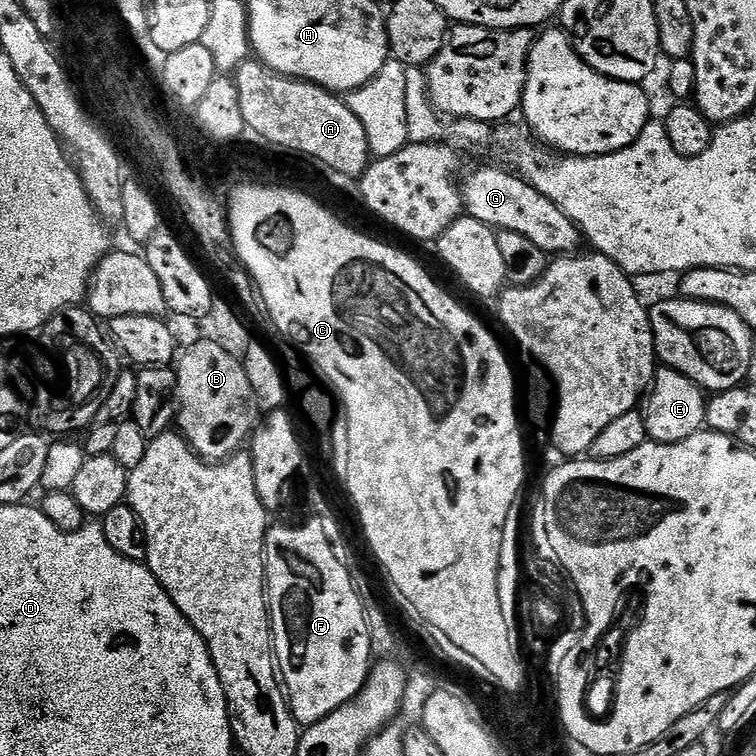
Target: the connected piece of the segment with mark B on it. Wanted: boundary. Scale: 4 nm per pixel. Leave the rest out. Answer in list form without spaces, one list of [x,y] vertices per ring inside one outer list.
[[[199,339],[185,352],[183,349],[174,364],[178,428],[199,456],[209,462],[223,462],[235,459],[243,449],[240,447],[244,443],[245,447],[257,431],[256,391],[241,359],[222,350],[216,341]]]

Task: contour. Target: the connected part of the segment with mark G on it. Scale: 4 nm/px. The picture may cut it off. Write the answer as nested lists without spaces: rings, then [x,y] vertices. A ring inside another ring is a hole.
[[[480,168],[462,180],[465,213],[491,228],[523,234],[543,252],[575,253],[579,249],[576,247],[582,244],[579,228],[570,222],[570,218],[566,218],[562,210],[558,210],[558,206],[554,206],[554,202],[550,202],[550,198],[546,198],[546,194],[538,194],[532,184],[527,184],[519,174],[505,168]]]

